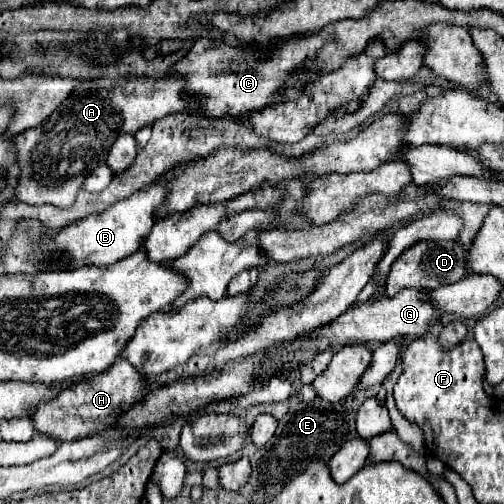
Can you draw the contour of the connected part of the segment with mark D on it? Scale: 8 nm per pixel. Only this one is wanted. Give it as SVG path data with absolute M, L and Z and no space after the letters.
M421 241L409 247L391 267L385 285L387 297L395 297L405 287L423 287L425 291L429 291L441 285L457 283L459 279L465 277L465 255L467 255L465 249L455 241Z

